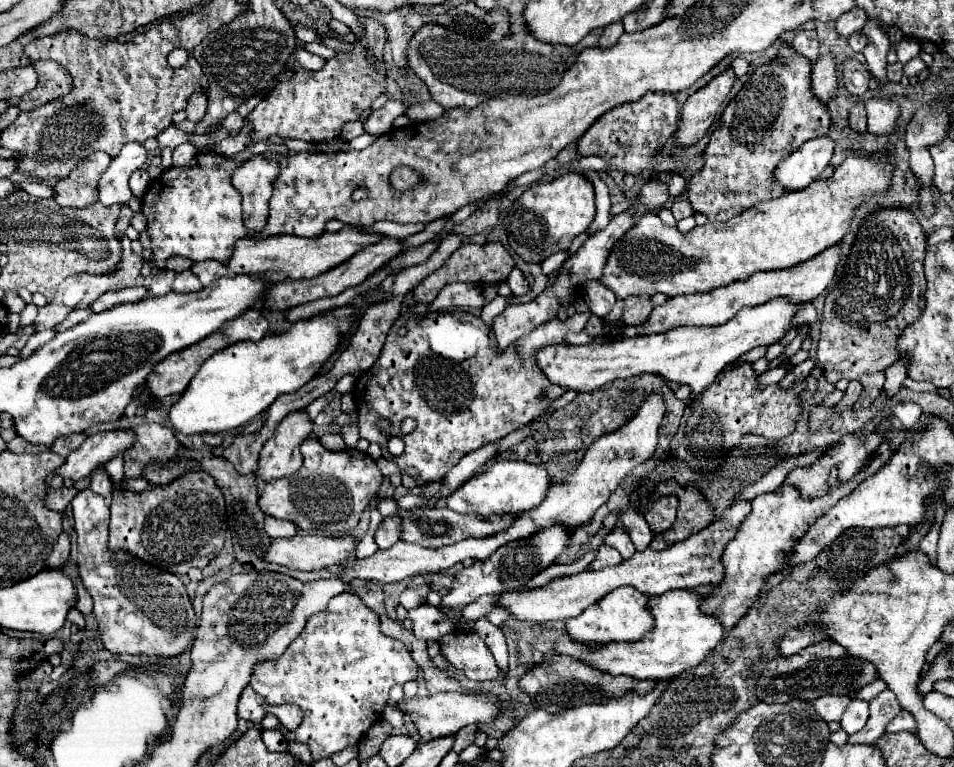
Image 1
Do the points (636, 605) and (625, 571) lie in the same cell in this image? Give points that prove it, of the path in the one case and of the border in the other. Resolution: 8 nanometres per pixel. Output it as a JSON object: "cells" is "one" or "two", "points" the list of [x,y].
{"cells":"two","points":[[566,621],[568,618],[579,616],[588,606],[595,604],[606,596],[608,592],[612,592],[616,588],[634,587],[638,592],[649,597]]}

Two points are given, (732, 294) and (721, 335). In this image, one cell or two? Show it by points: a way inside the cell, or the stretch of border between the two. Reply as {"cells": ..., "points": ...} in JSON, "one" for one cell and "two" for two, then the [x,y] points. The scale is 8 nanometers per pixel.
{"cells":"two","points":[[683,326],[726,325],[726,322],[731,320],[742,308],[760,306],[760,304],[766,304],[766,302],[772,300]]}

